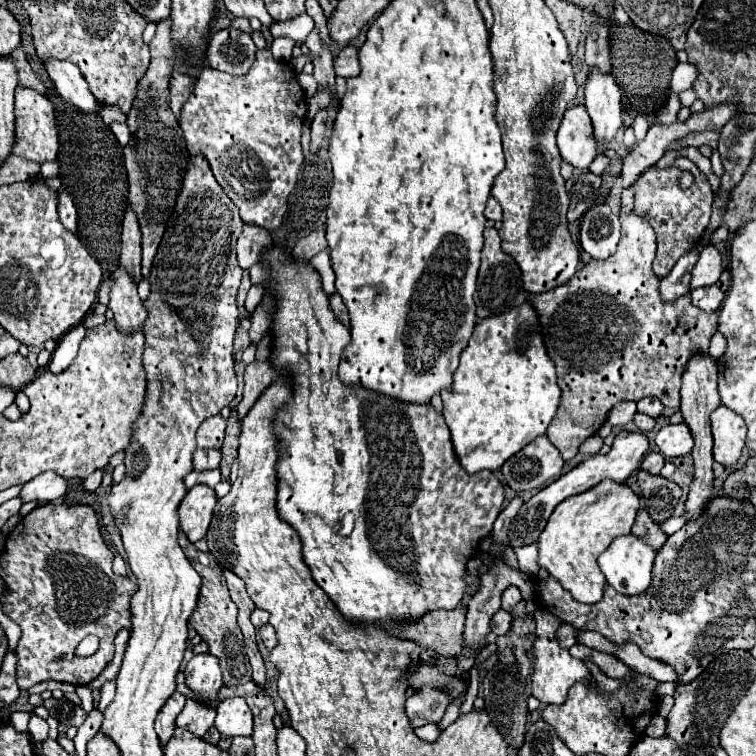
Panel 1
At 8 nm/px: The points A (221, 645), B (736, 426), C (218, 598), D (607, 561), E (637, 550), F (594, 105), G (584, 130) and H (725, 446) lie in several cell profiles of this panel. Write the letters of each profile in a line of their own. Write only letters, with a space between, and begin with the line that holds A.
A C
B H
D E
F
G

